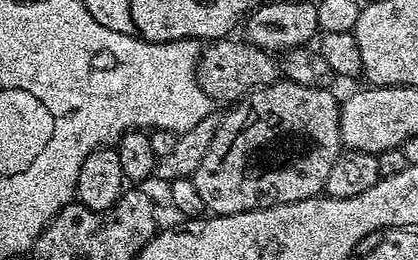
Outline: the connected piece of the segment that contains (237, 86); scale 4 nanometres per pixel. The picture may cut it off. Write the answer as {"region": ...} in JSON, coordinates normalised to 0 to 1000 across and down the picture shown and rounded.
{"region":[[[529,150],[486,177],[478,235],[469,246],[469,300],[476,331],[510,392],[562,396],[591,358],[627,331],[653,327],[672,308],[675,250],[653,208],[596,173],[586,154]]]}

